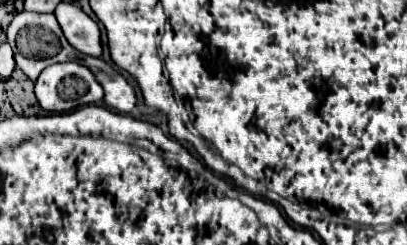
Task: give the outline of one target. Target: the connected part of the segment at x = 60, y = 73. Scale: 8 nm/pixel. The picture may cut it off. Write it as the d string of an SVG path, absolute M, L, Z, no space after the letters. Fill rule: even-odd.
M77 61L47 67L35 81L35 95L45 111L71 111L103 101L103 87L95 75Z

